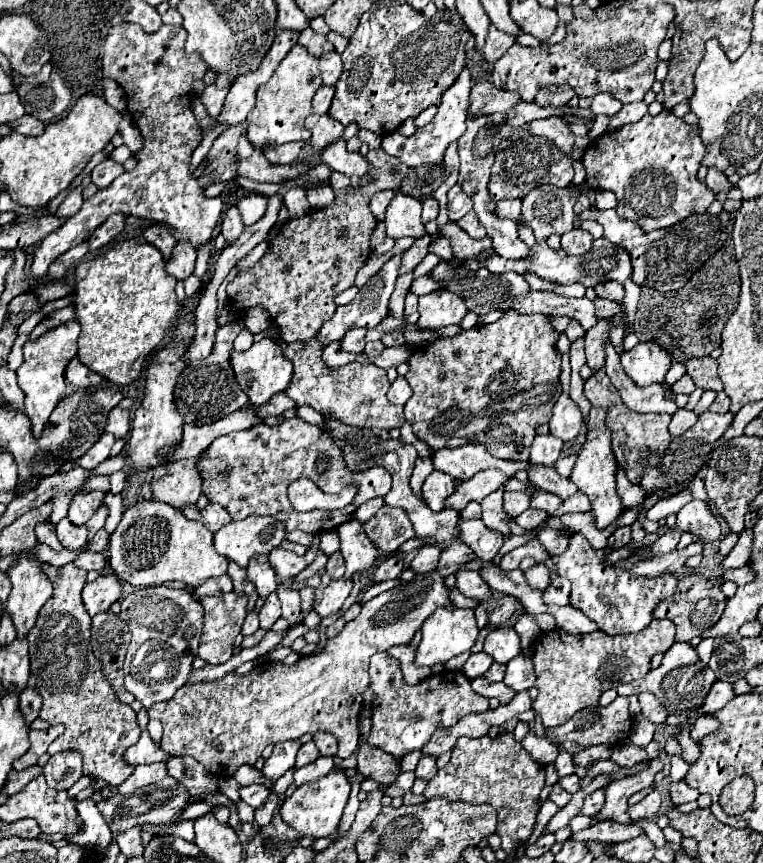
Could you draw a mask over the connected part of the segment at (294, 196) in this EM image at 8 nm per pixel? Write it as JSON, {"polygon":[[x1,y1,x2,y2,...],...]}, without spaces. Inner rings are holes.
{"polygon":[[295,186,295,188,291,188,291,190,285,194,283,200,285,200,285,204,287,204,287,210,289,210,291,218,301,218,303,214,307,214,307,210,311,210,305,192,307,192,307,188]]}

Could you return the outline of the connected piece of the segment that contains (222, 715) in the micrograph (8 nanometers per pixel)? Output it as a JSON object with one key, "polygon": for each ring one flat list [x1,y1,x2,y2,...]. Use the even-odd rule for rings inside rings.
{"polygon":[[437,570,427,574,417,574,415,580,401,584,393,590,387,590,367,604,363,604,359,616,345,624,343,632,333,640,327,640,325,648,319,654,303,656,293,666,283,662,267,662,257,664,249,674,229,672,219,680,187,684,171,702,157,702,147,710,149,718,159,718,163,722,163,742,161,748,171,756,193,756,201,762,211,774,235,774,239,766,255,762,261,758,261,752,269,744,285,742,301,738,307,732,331,732,339,740,337,756,349,758,359,740,359,714,363,708,363,692,369,688,369,658,375,652,385,652,391,646,405,646,413,640,413,634,421,628,421,624,435,612,435,608,451,602,449,588,443,584,443,578]]}

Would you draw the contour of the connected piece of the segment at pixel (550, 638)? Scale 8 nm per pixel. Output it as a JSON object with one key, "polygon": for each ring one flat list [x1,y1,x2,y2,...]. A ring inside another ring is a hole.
{"polygon":[[653,620,645,630,635,632,635,634,623,634,623,636,607,636,603,632,569,634,561,628,547,630,533,644,533,664,535,664,535,674,537,674,535,688,539,690,539,696,533,702,533,710,541,714,541,722,545,728,547,726,561,726,575,712,579,712,587,706,595,706,599,696,605,690,611,690,621,684,643,678,651,670,653,654,667,652,673,642,675,642,675,626,669,620]]}

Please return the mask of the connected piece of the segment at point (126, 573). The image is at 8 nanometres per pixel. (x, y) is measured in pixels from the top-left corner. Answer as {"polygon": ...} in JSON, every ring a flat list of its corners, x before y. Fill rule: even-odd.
{"polygon":[[137,502,129,510,123,512,123,518,117,530,109,540,109,560,111,568,121,582,129,582,131,586,159,586,165,582,185,582,193,588,201,586,209,578,217,578,227,572,227,558,215,552,213,534,197,520,187,520,181,510,163,504,163,502]]}

